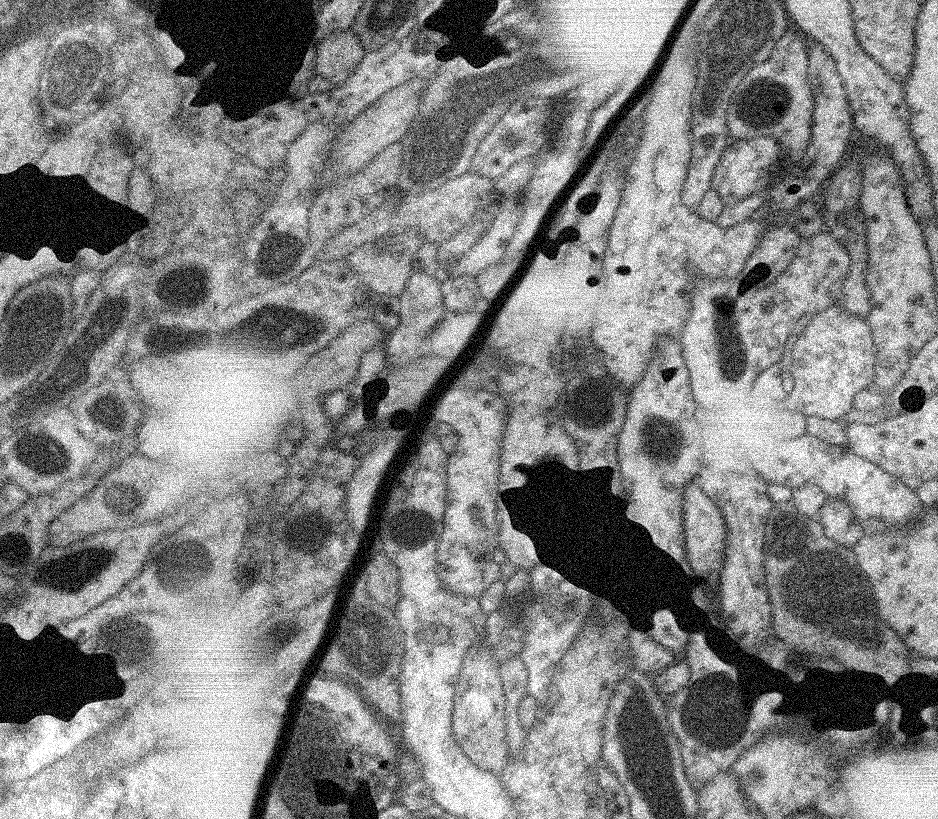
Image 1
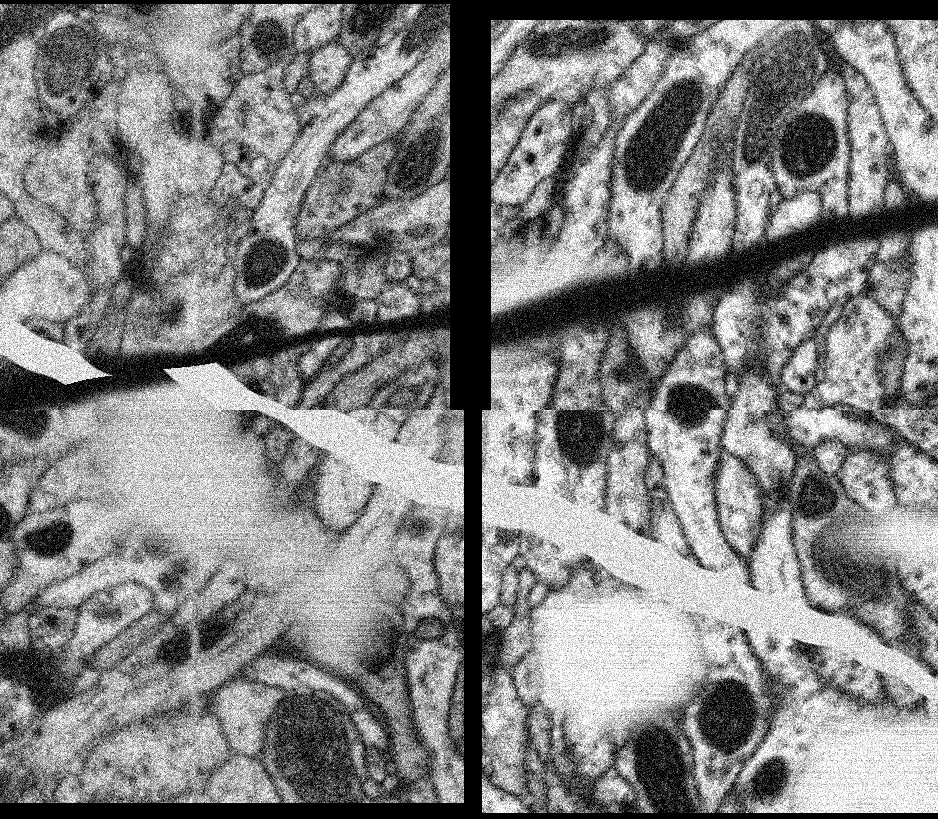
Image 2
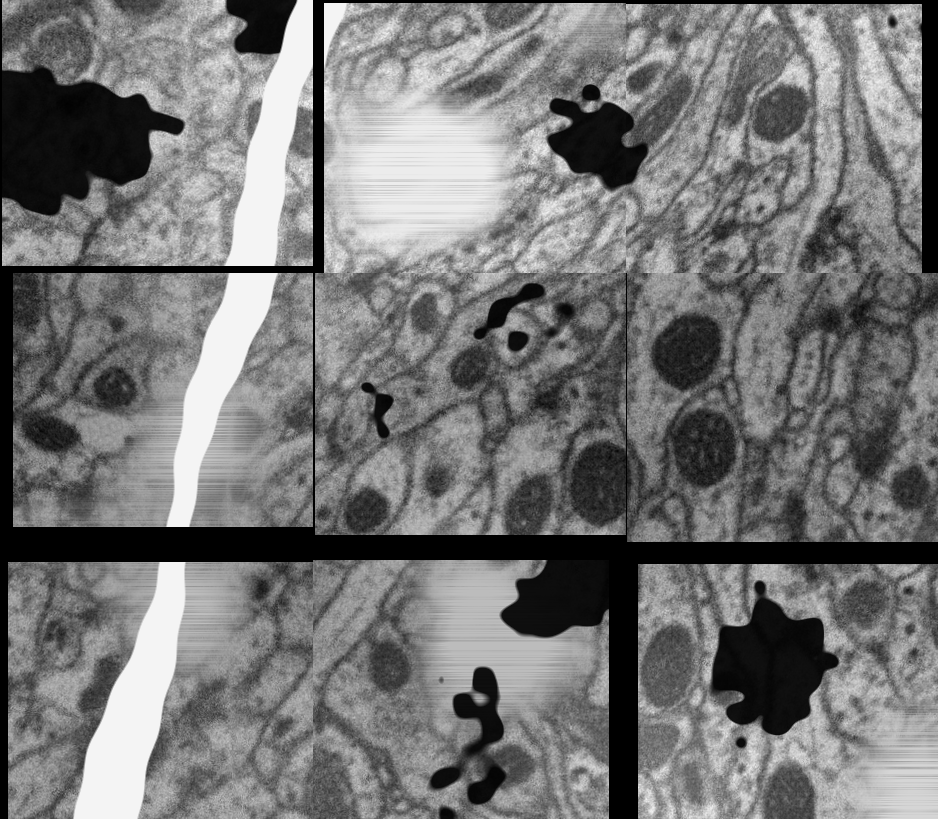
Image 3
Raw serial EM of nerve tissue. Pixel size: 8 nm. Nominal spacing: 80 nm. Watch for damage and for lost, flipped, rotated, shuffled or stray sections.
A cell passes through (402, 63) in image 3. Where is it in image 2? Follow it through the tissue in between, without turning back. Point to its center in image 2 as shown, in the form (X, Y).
(329, 68)

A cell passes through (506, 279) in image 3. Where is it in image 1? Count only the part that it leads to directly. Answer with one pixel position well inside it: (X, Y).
(459, 294)

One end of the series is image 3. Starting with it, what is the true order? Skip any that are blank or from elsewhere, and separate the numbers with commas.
3, 2, 1

